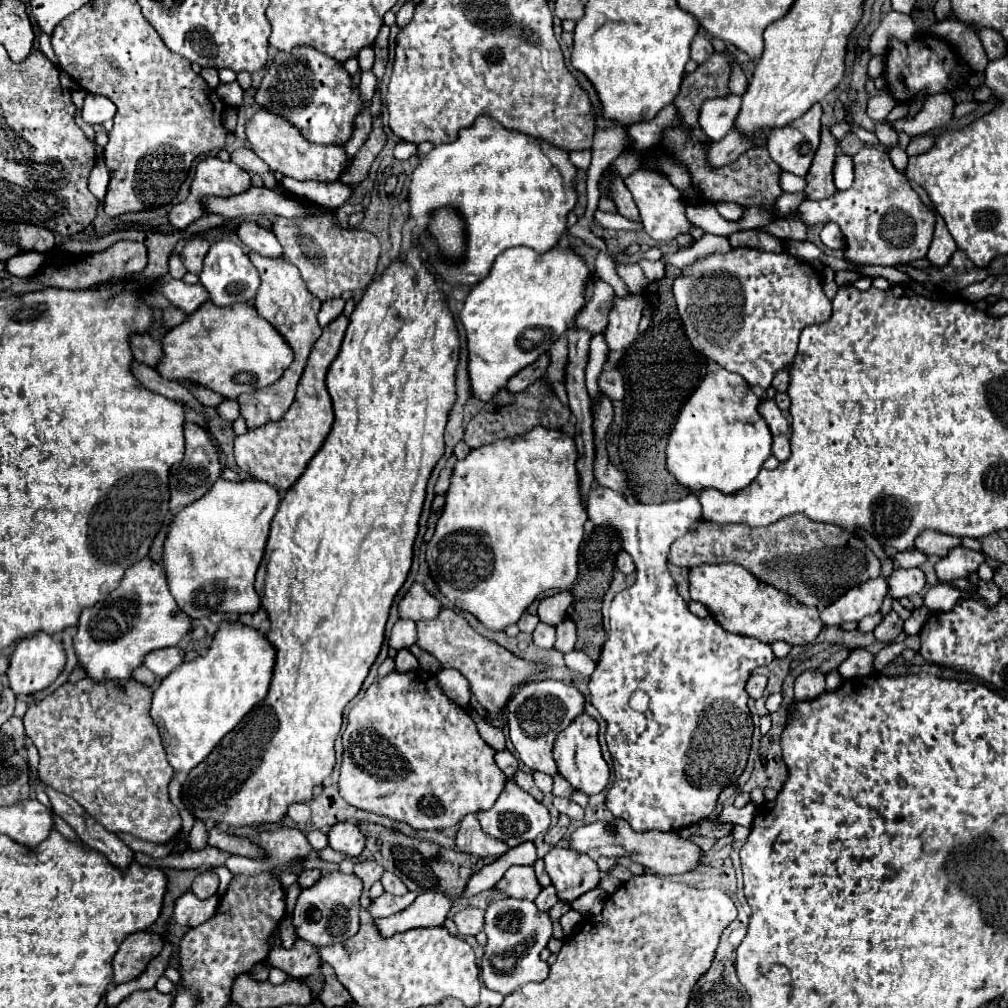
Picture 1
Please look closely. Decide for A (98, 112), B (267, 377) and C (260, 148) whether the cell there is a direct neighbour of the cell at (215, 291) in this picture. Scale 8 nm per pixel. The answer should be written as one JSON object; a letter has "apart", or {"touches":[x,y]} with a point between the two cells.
{"A":"apart","B":{"touches":[228,305]},"C":"apart"}

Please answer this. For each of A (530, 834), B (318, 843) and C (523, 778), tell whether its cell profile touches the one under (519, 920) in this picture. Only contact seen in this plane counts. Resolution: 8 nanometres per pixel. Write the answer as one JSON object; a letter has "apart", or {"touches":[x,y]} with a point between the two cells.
{"A":"apart","B":"apart","C":"apart"}

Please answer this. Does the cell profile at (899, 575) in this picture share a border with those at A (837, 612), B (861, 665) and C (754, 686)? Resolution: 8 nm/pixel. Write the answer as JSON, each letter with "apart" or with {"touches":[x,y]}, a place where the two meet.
{"A":{"touches":[887,586]},"B":"apart","C":"apart"}

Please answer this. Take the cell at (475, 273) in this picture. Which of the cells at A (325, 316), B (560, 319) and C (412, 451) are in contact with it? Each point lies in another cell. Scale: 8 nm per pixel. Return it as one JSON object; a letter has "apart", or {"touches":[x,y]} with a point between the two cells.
{"A":"apart","B":{"touches":[507,249]},"C":{"touches":[426,259]}}

